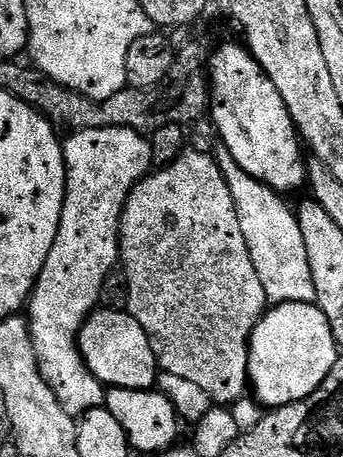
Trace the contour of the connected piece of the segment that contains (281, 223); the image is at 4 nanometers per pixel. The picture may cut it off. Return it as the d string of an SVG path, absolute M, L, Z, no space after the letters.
M221 142L215 144L216 151L214 150L214 158L216 164L220 166L220 171L224 175L226 185L230 189L230 197L234 197L234 205L236 206L236 212L238 213L238 225L242 229L242 237L246 237L246 249L250 249L250 261L254 261L254 269L258 269L258 281L262 281L262 289L266 289L266 297L269 304L275 305L277 303L315 303L316 302L316 290L314 289L314 277L310 273L310 261L306 257L306 241L304 240L304 228L301 220L283 203L281 196L275 191L266 186L264 183L260 183L254 177L250 177L250 173L246 173L242 169L242 165L238 165L238 161L234 161L234 157L230 157L230 149L226 149L226 145Z

